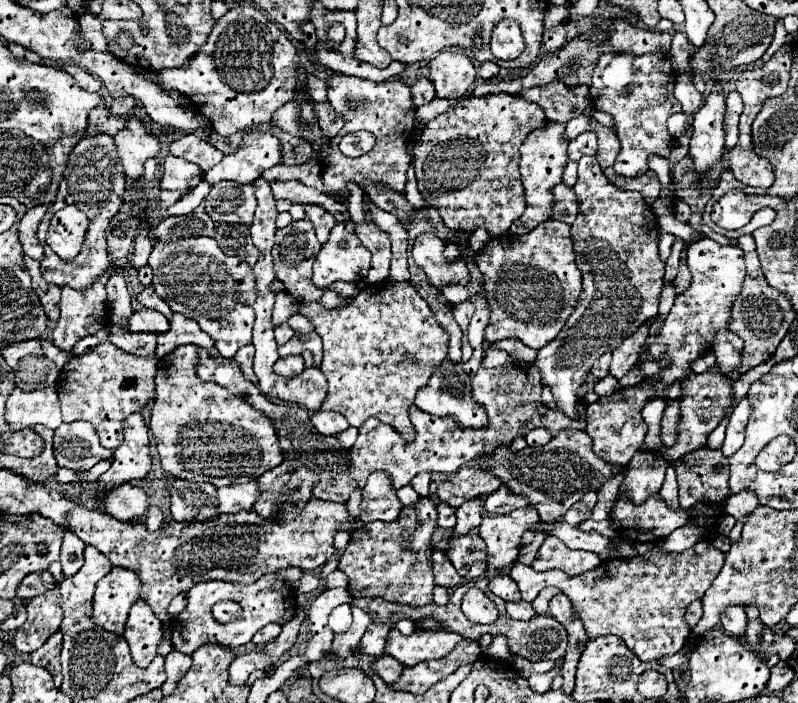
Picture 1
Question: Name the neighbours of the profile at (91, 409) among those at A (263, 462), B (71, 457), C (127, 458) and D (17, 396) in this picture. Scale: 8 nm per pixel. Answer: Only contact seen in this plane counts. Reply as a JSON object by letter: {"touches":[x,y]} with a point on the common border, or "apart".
{"A":{"touches":[154,380]},"B":{"touches":[95,429]},"C":{"touches":[122,428]},"D":{"touches":[59,403]}}

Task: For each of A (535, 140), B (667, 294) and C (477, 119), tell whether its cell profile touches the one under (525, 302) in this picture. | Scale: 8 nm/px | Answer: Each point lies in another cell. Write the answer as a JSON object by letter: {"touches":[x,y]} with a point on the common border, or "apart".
{"A":{"touches":[528,231]},"B":"apart","C":{"touches":[500,236]}}

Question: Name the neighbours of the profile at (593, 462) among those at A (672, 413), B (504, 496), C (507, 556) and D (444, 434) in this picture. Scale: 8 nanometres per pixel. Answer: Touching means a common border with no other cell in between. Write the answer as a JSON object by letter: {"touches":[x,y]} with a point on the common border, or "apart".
{"A":"apart","B":{"touches":[516,493]},"C":{"touches":[536,510]},"D":{"touches":[491,452]}}

